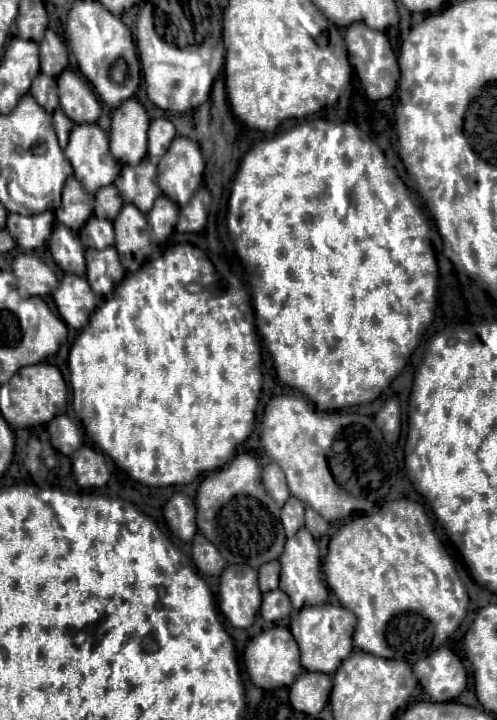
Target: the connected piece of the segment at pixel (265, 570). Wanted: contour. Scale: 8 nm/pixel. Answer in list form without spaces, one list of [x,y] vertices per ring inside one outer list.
[[[277,561],[273,563],[265,563],[259,567],[259,587],[261,591],[271,591],[271,589],[277,589],[279,585],[279,571],[281,571],[281,565]]]

